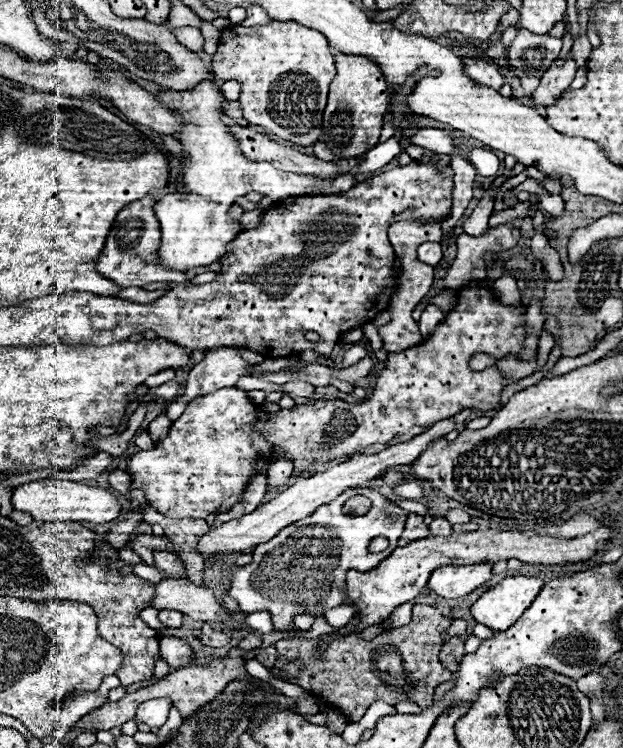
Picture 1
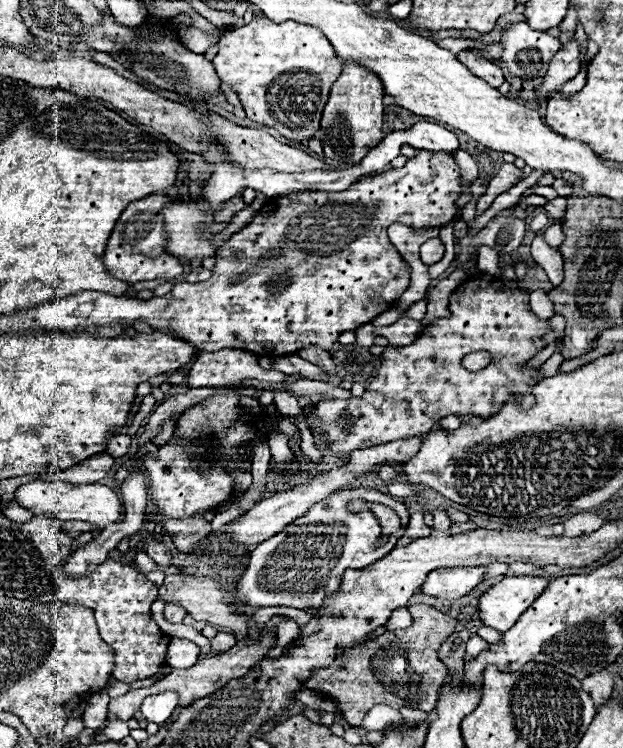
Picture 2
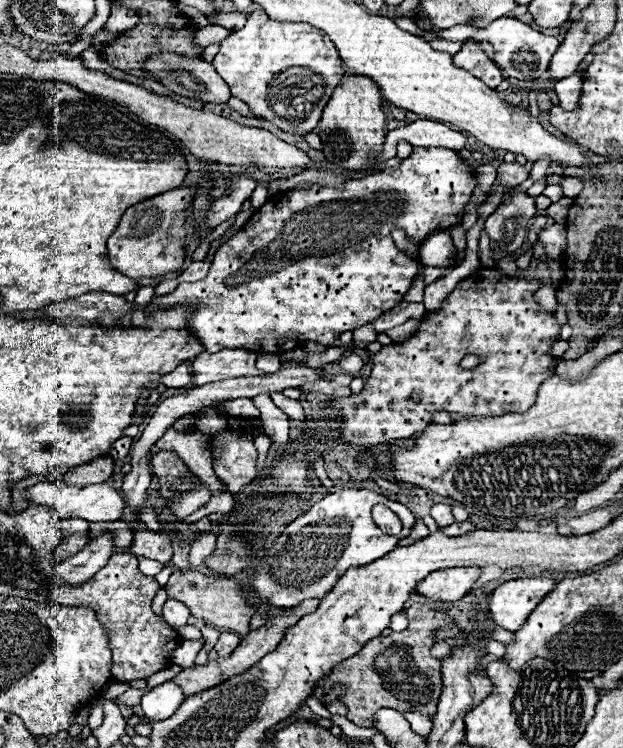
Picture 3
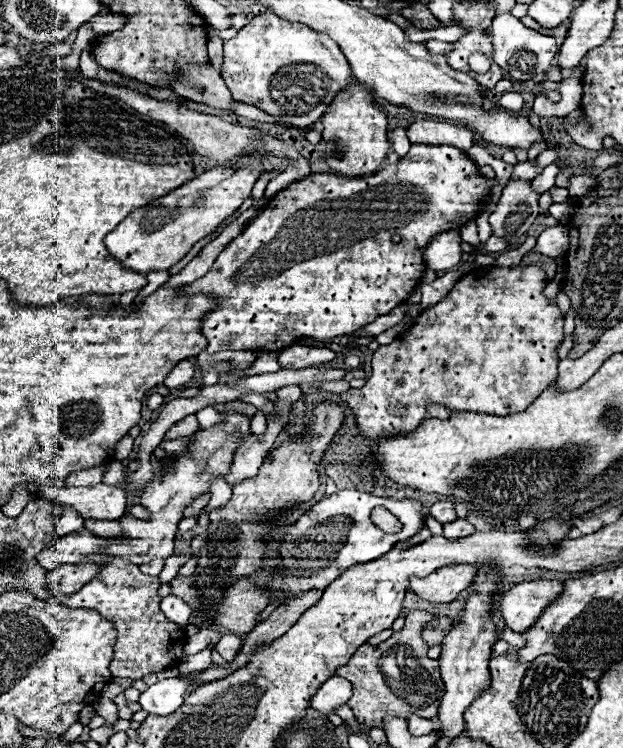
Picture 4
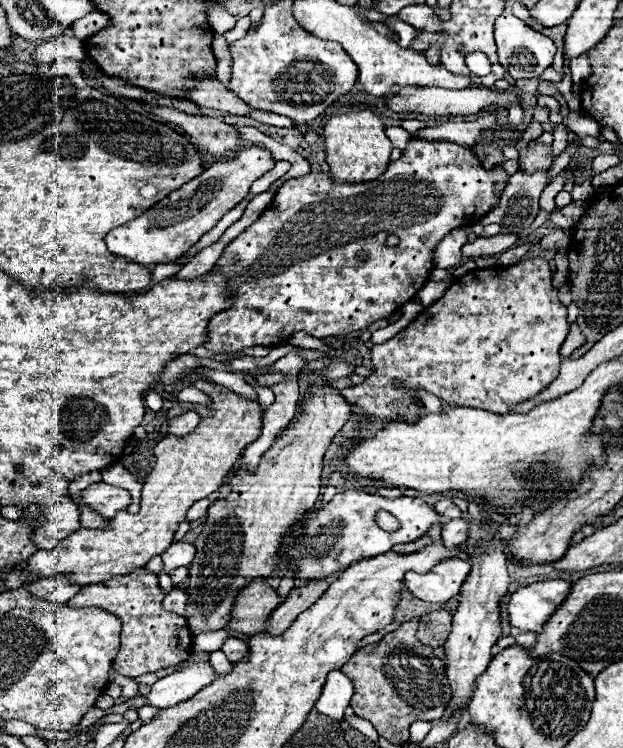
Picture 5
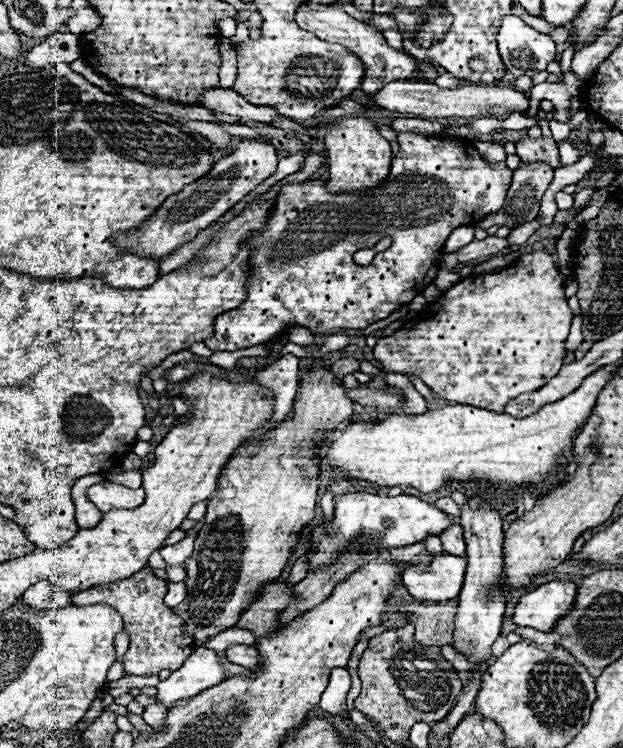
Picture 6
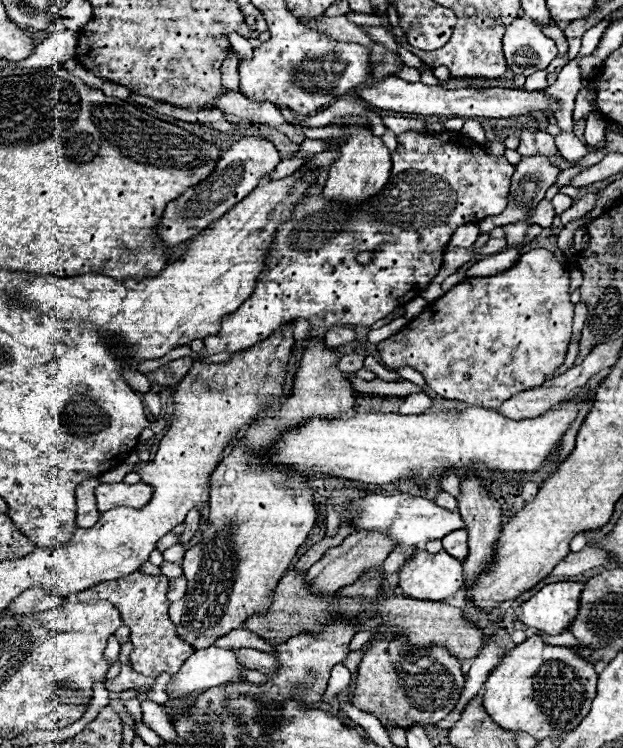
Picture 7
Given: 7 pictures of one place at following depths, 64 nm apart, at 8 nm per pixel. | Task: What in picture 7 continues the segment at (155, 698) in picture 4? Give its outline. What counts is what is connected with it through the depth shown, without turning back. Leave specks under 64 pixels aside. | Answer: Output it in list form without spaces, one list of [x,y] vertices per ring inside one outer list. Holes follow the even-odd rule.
[[[208,646],[208,648],[196,650],[184,662],[180,672],[174,674],[172,680],[166,684],[166,694],[170,700],[196,696],[208,688],[242,680],[240,670],[242,670],[242,664],[236,662],[236,656],[232,650]]]

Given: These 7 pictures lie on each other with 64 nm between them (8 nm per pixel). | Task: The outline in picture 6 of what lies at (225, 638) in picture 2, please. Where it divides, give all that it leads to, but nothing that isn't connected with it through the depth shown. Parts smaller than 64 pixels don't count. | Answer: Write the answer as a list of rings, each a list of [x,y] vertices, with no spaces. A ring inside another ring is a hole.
[[[232,644],[226,648],[226,656],[230,662],[240,664],[244,668],[256,668],[256,664],[260,664],[260,654],[256,652],[254,646],[246,646],[246,644]]]

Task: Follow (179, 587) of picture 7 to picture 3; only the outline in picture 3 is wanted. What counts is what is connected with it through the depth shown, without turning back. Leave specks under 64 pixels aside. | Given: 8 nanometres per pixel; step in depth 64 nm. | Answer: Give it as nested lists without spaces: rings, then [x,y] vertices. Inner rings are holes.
[[[166,600],[162,612],[164,612],[164,620],[170,626],[184,626],[190,616],[190,610],[184,604],[180,604],[178,600]]]

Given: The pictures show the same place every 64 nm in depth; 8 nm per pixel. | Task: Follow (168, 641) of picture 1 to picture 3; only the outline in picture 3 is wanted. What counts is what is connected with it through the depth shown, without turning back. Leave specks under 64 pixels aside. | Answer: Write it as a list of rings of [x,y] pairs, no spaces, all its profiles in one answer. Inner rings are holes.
[[[182,640],[172,652],[172,664],[180,668],[192,668],[194,658],[202,650],[202,644],[204,644],[202,640]]]

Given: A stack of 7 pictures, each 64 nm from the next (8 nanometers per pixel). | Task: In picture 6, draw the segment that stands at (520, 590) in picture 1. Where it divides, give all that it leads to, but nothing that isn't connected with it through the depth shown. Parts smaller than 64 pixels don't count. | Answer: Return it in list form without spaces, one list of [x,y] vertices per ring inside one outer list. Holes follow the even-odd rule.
[[[546,582],[528,594],[520,596],[514,606],[514,624],[524,628],[534,628],[540,632],[550,632],[556,618],[572,608],[576,596],[576,584],[572,582]]]

